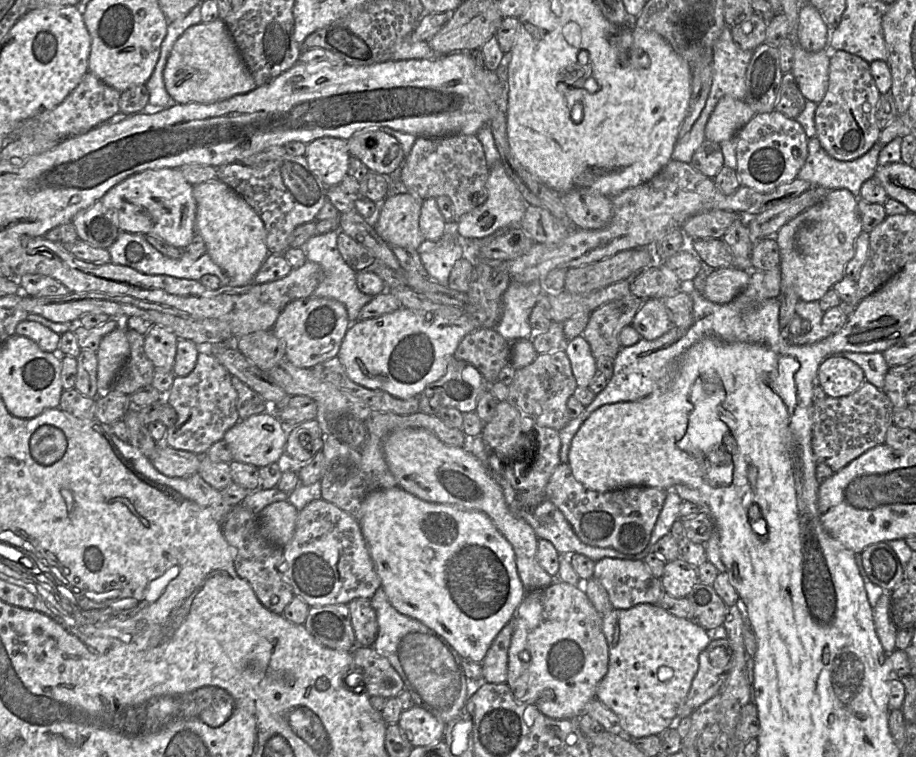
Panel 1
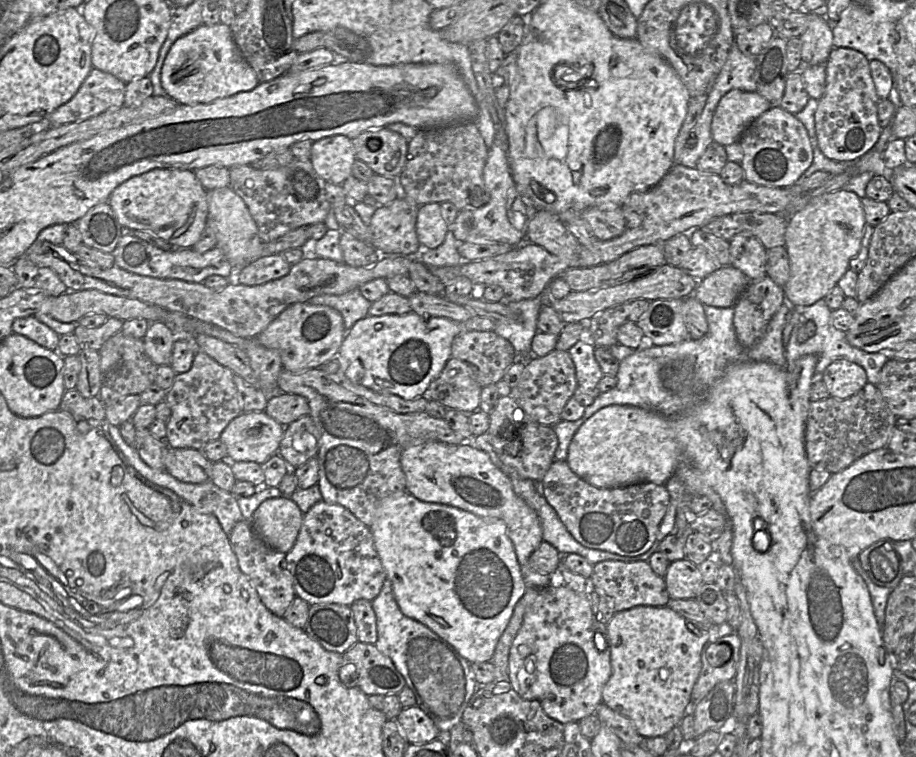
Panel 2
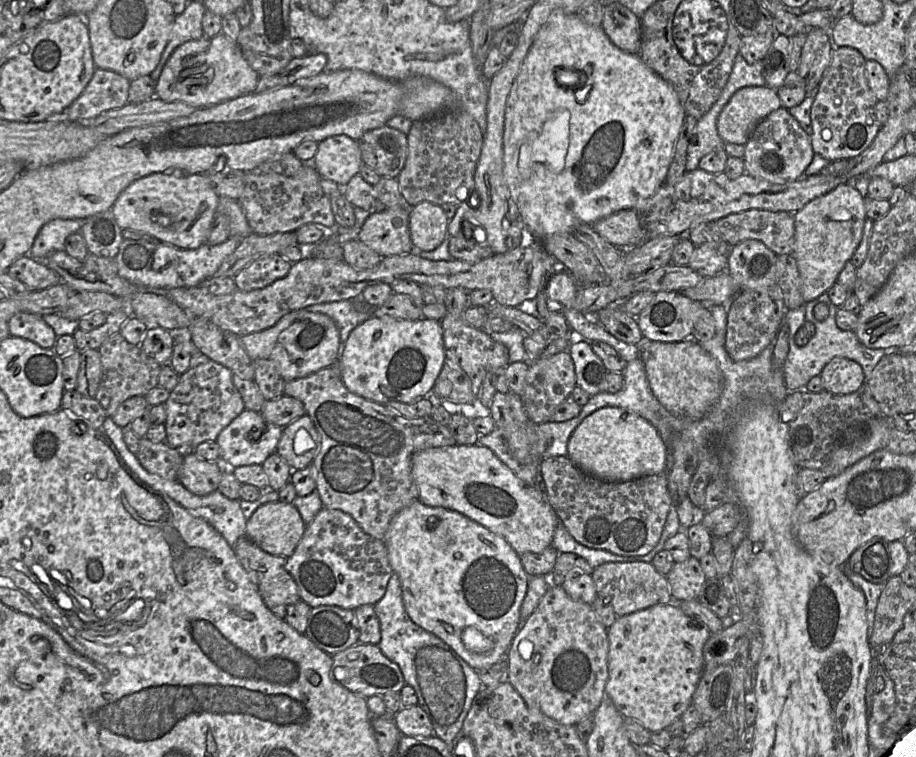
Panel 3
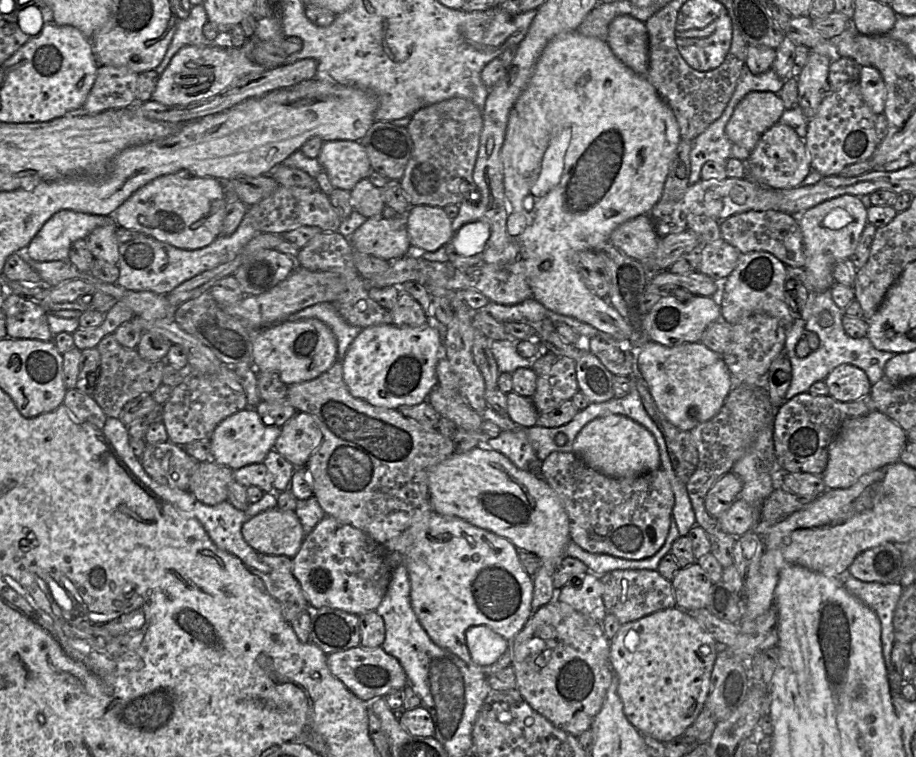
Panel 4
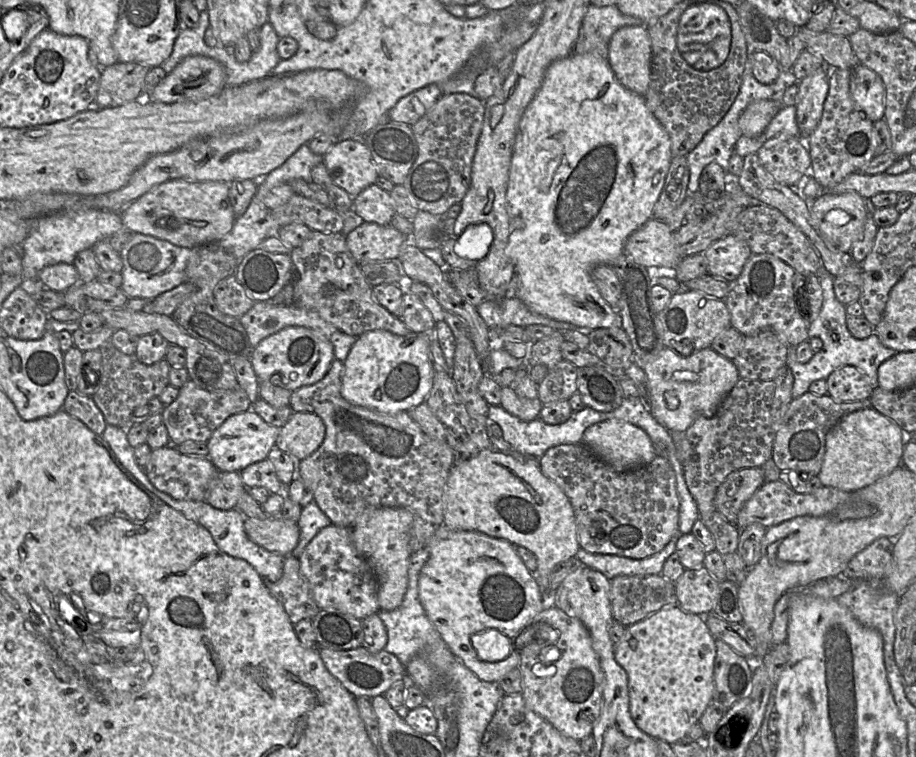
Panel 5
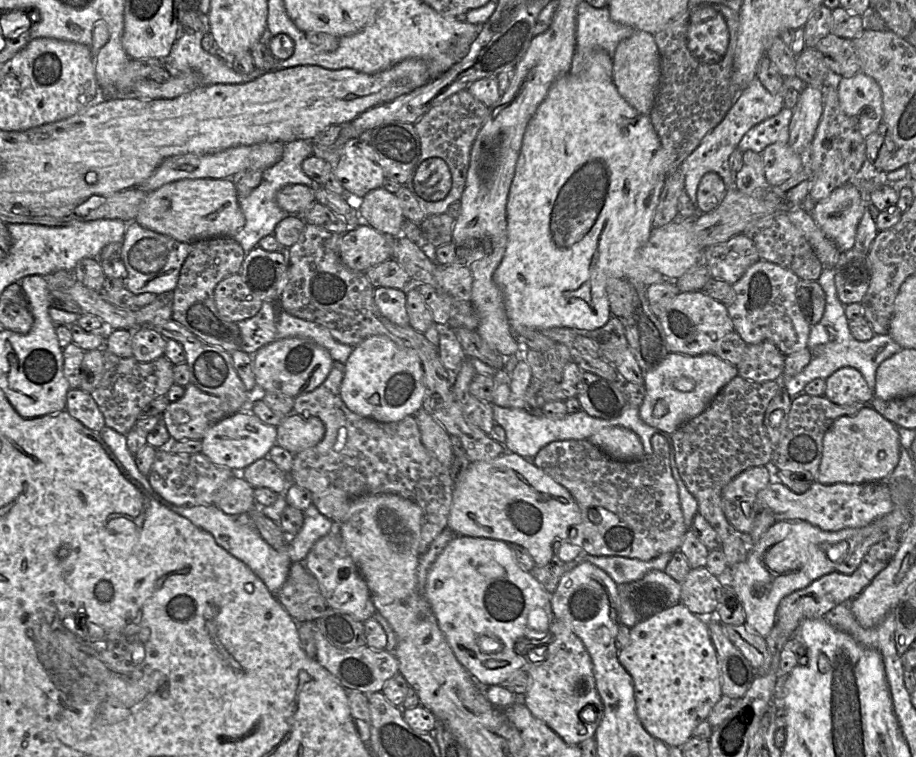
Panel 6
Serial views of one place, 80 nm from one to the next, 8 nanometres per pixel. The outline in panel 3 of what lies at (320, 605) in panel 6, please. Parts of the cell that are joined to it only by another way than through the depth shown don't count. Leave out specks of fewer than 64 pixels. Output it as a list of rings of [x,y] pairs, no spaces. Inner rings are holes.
[[[246,535],[238,539],[233,549],[241,565],[257,585],[265,605],[278,618],[285,620],[288,607],[301,599],[296,582],[291,574],[285,569],[287,558],[284,556],[272,555],[263,551]]]

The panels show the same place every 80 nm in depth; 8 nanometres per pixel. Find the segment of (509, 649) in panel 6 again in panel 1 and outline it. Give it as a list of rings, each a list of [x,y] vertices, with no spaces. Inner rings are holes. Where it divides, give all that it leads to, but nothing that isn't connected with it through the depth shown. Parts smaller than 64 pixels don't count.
[[[400,487],[380,489],[370,492],[362,501],[357,516],[368,552],[374,563],[390,604],[401,614],[414,618],[441,636],[461,658],[470,658],[482,664],[488,649],[500,630],[513,618],[518,606],[524,599],[526,589],[517,572],[513,547],[499,532],[490,518],[479,511],[461,507],[424,501]]]

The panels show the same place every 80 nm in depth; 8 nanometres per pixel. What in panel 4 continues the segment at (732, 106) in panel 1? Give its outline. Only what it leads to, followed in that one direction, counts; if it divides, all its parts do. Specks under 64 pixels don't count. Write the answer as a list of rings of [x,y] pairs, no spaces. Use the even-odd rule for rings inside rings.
[[[749,92],[736,105],[726,124],[725,134],[733,144],[751,151],[762,134],[779,121],[784,110],[778,94]]]

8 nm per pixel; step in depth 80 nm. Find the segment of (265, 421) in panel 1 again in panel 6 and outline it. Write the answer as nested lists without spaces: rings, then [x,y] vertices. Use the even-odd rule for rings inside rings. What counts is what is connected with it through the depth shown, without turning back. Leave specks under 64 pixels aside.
[[[239,410],[205,432],[201,439],[201,453],[213,464],[227,467],[234,473],[241,473],[256,460],[268,456],[270,449],[276,444],[276,435],[276,427],[263,423],[250,411]]]

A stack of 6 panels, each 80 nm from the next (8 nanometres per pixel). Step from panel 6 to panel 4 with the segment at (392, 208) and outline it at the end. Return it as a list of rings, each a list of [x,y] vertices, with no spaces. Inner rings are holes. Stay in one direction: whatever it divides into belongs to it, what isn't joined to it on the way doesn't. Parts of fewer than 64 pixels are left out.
[[[368,179],[360,180],[350,191],[350,204],[354,211],[366,219],[382,217],[385,202],[381,189],[374,186]]]

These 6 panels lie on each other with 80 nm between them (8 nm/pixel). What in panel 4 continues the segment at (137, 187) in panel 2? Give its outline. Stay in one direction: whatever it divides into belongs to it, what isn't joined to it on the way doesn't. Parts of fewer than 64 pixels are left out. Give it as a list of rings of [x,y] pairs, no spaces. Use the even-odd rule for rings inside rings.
[[[176,172],[158,177],[138,189],[114,213],[119,227],[133,230],[187,250],[201,249],[221,235],[226,211],[226,190],[222,181]]]

